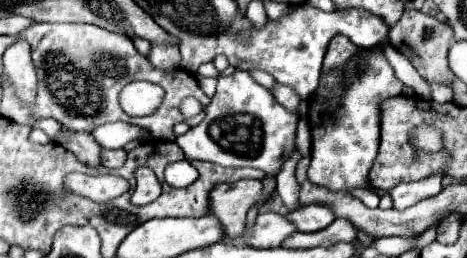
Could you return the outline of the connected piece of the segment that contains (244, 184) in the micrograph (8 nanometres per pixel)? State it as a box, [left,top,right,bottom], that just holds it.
[210,179,266,239]

